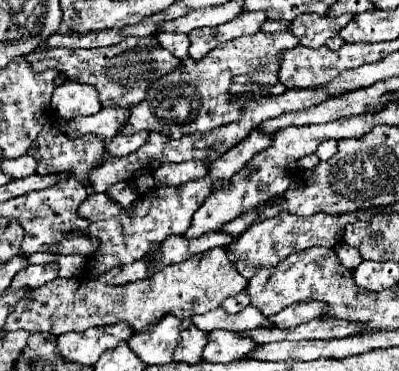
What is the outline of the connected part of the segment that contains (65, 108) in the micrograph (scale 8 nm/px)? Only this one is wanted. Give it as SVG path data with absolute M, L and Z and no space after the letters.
M66 80L62 86L56 86L52 94L52 110L66 118L78 118L78 116L92 116L102 110L98 90L90 84L80 84Z

